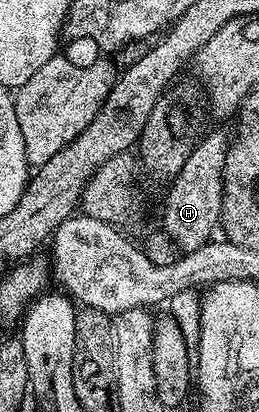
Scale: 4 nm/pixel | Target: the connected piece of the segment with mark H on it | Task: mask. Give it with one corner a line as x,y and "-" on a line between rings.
208,133
201,141
195,142
191,155
182,163
182,171
167,186
168,194
164,197
164,225
162,231
172,240
181,254
198,251
207,241
213,240
220,223
222,211
222,191
224,190
224,164
230,144
229,134

